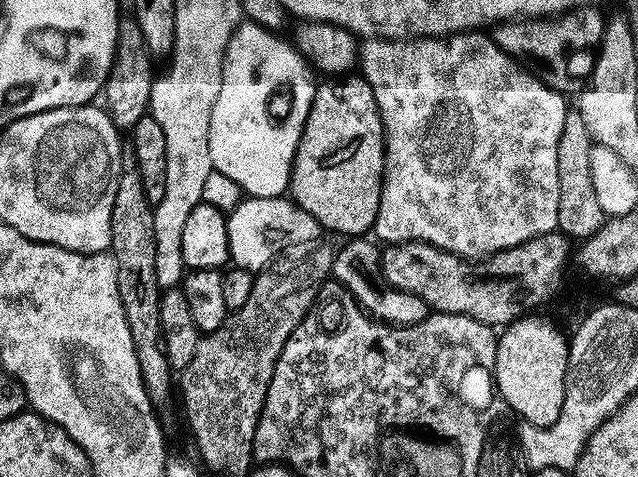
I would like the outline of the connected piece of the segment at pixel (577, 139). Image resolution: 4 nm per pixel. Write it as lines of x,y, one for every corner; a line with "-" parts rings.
569,110
562,141
558,141
558,231
569,240
587,241
605,230
606,216
594,189
594,173
590,173
590,153
594,140
579,110

